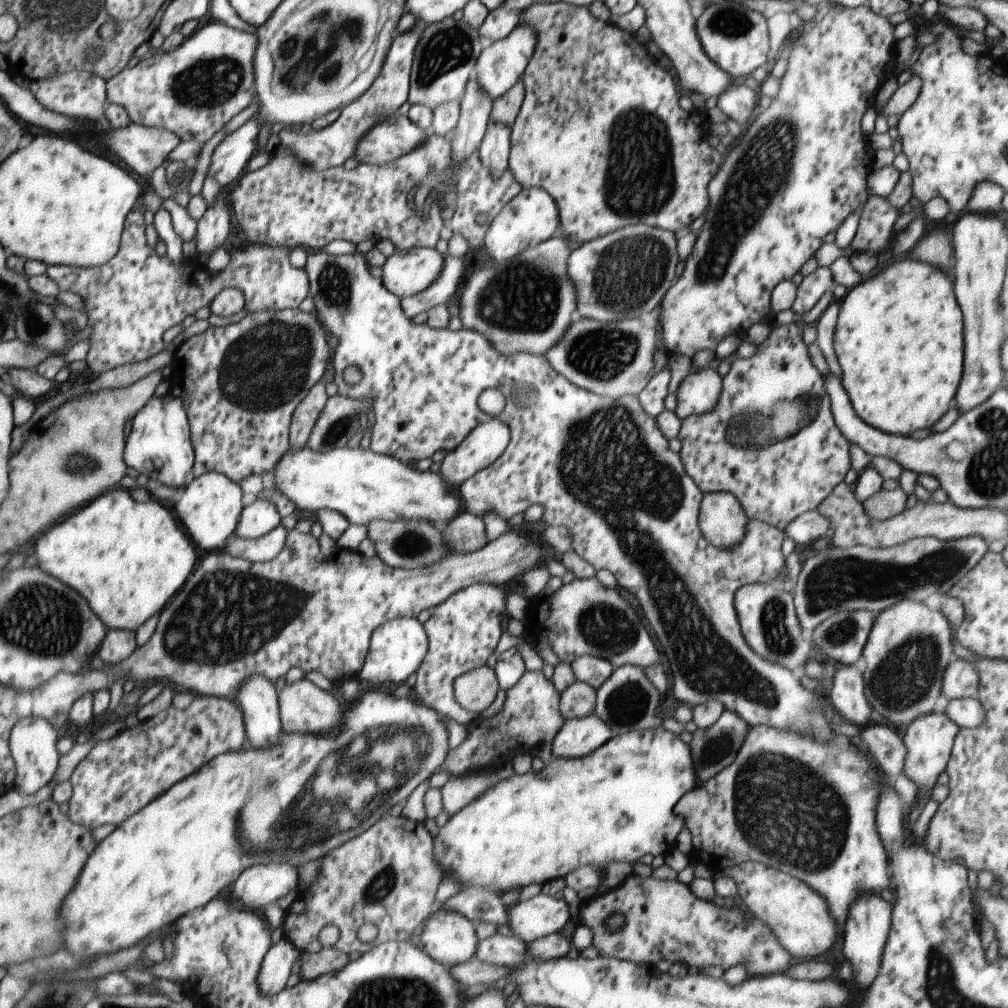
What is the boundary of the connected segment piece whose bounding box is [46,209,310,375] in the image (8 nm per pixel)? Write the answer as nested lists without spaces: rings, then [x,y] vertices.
[[[136,209],[134,212],[131,212],[122,235],[122,247],[120,248],[119,253],[115,256],[115,259],[112,259],[103,267],[75,267],[74,265],[49,265],[47,267],[46,274],[57,282],[57,285],[61,288],[61,290],[72,290],[76,296],[79,295],[85,301],[83,310],[87,312],[87,324],[92,327],[91,336],[89,336],[91,341],[91,352],[89,352],[89,358],[87,358],[87,360],[89,360],[88,367],[93,373],[95,372],[98,375],[101,375],[102,373],[114,370],[115,368],[127,364],[144,362],[145,360],[160,354],[166,348],[166,344],[163,343],[163,334],[165,334],[169,328],[173,328],[173,326],[181,324],[185,318],[189,318],[189,316],[194,315],[195,312],[199,312],[203,306],[209,307],[209,304],[213,302],[213,298],[215,298],[217,294],[220,294],[224,289],[229,289],[232,287],[242,289],[242,292],[246,295],[246,310],[249,310],[249,312],[263,311],[266,309],[275,309],[276,311],[281,311],[283,309],[300,309],[302,303],[310,296],[310,277],[307,275],[305,269],[296,268],[292,264],[292,261],[290,260],[291,250],[287,248],[248,244],[241,250],[231,249],[231,251],[229,251],[231,252],[231,260],[229,261],[229,264],[224,270],[215,273],[206,270],[196,263],[187,263],[186,261],[178,266],[175,266],[175,264],[173,264],[173,262],[171,262],[167,256],[161,257],[152,247],[149,247],[146,236],[147,226],[145,226],[145,218],[143,217],[143,209]]]

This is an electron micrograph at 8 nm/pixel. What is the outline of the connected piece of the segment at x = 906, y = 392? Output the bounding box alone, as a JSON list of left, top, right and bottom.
[832,258,963,434]

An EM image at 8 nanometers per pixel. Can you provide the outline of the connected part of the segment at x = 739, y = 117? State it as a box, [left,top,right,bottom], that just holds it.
[717,84,759,128]

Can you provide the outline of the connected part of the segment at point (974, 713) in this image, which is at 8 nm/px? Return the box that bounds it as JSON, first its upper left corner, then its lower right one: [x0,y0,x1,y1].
[941,697,985,730]

